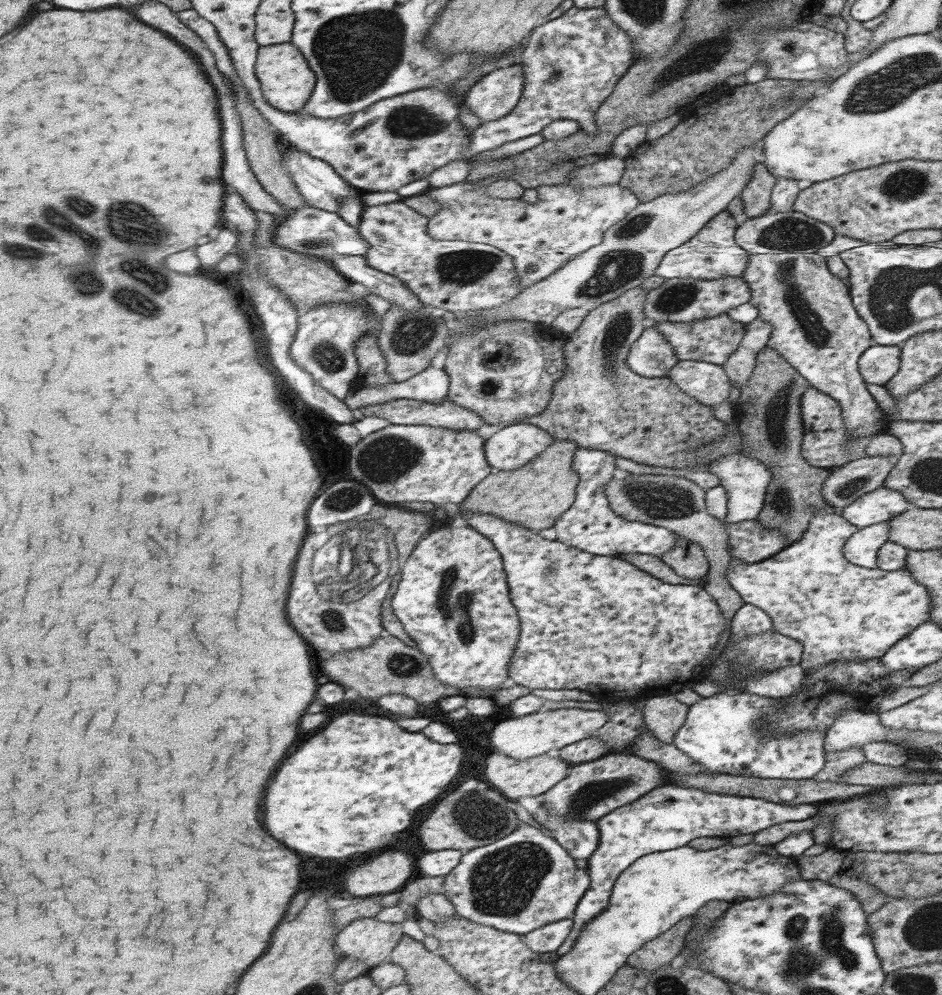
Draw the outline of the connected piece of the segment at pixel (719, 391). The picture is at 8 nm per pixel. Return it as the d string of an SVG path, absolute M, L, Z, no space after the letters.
M678 361L667 377L681 392L705 406L719 406L734 385L721 365L701 361Z

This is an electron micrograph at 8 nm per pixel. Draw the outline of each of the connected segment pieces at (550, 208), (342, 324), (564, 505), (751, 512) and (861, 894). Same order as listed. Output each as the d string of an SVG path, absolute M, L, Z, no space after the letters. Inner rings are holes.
M461 181L449 186L442 186L439 188L430 188L425 194L431 197L433 200L440 202L441 212L437 212L435 216L430 220L428 224L428 233L436 239L449 239L450 241L464 240L467 242L478 242L487 243L489 246L497 247L499 250L505 251L505 254L511 255L514 260L514 269L516 270L516 283L525 288L545 277L548 277L551 273L555 272L557 269L561 268L567 260L573 258L575 254L583 253L585 249L591 249L592 246L599 245L603 240L604 233L607 232L609 228L616 224L617 221L624 220L629 213L640 204L639 199L631 190L627 190L623 186L618 184L602 184L601 186L586 186L585 188L580 188L580 186L569 186L565 184L559 185L540 185L537 187L536 191L538 194L538 200L535 203L530 204L520 199L500 199L491 198L486 195L486 188L488 184L479 184L473 189L474 183L468 183Z
M354 302L321 304L301 314L296 339L291 345L292 357L309 372L319 387L345 401L360 374L360 359L355 354L356 344L367 335L382 333L382 316L376 316L366 306Z
M553 437L553 443L544 453L521 468L490 472L471 491L467 500L456 506L456 510L462 513L490 514L535 532L553 526L556 518L571 508L575 501L579 480L576 471L572 470L572 458L577 448L573 441Z
M731 454L731 456L719 458L708 466L708 471L715 474L719 485L726 493L726 515L724 522L741 522L753 520L760 514L764 506L764 498L768 494L771 474L768 467L759 463L756 459L749 459L744 455Z
M837 872L829 877L828 883L849 891L855 897L857 903L861 904L866 916L871 915L873 911L877 911L887 902L887 897L880 890L857 876L853 877L849 874Z

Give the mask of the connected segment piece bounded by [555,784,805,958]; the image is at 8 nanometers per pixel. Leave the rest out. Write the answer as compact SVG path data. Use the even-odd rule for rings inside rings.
M662 784L657 789L650 790L644 796L628 805L621 806L604 817L596 820L600 838L596 850L586 860L587 870L592 878L592 886L580 899L576 914L570 919L572 928L563 944L555 950L557 957L563 956L581 934L583 926L589 924L593 917L606 910L609 897L612 895L612 885L621 872L628 868L633 861L649 853L668 851L688 844L701 837L733 838L739 834L757 834L771 826L801 820L805 816L795 818L795 812L801 814L801 806L795 808L769 802L762 798L745 797L705 792L693 787L678 787L677 785Z

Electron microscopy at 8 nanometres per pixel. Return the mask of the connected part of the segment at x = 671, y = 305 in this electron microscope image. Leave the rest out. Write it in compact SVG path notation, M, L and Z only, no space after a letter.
M725 277L717 280L664 279L659 286L647 290L647 300L643 308L644 325L649 326L651 322L689 322L700 318L711 318L745 304L749 299L747 283L741 277Z

